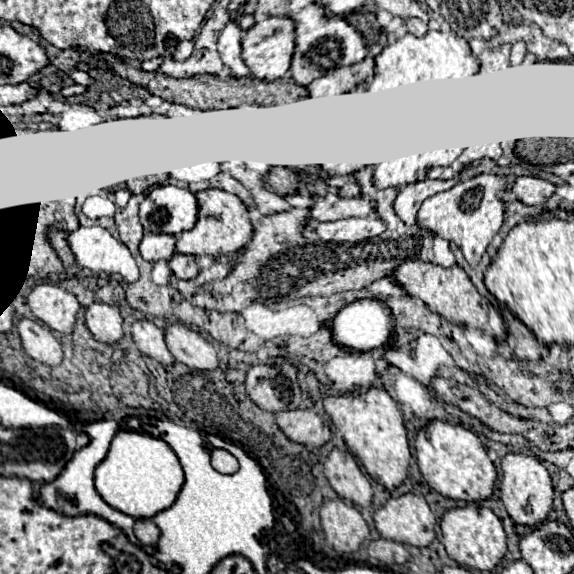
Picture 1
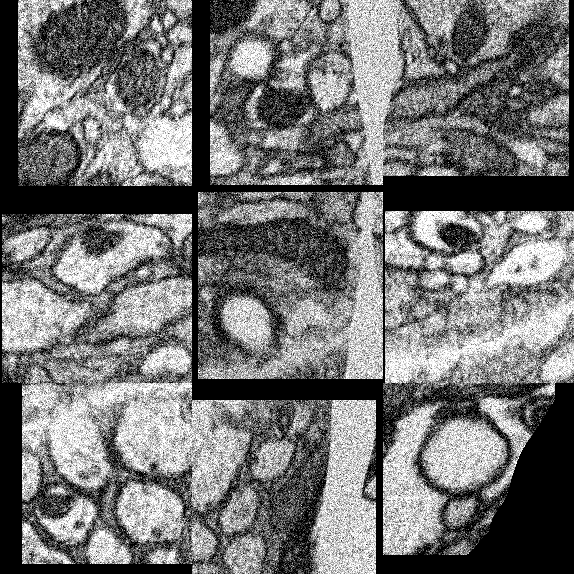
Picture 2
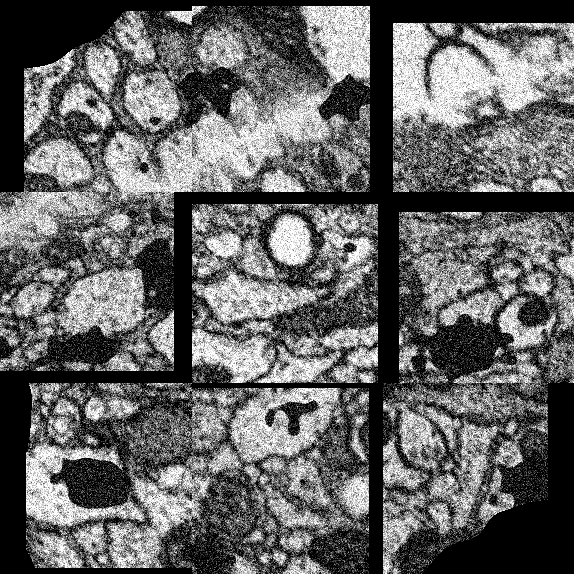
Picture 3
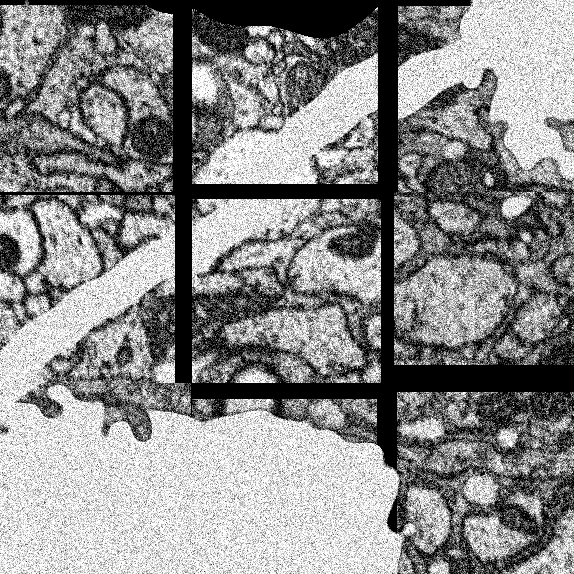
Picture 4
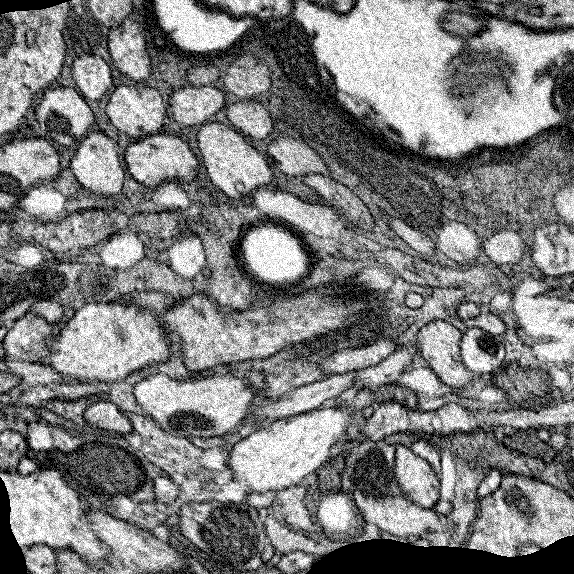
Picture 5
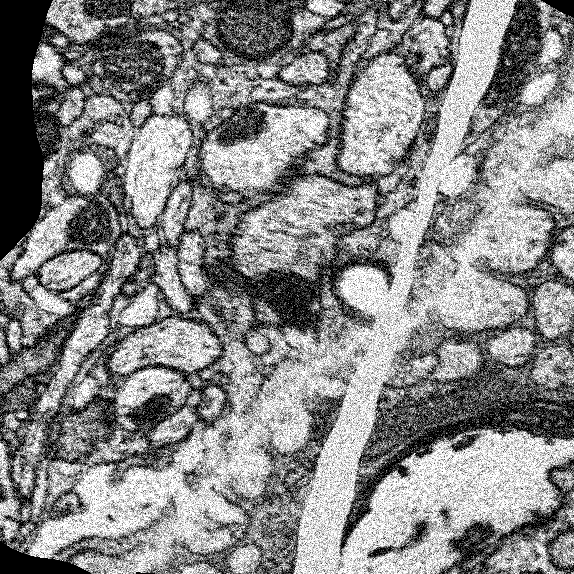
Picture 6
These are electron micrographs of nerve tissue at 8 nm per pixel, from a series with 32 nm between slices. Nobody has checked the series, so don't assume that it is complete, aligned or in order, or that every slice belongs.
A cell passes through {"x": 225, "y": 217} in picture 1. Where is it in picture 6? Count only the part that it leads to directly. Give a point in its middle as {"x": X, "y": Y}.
{"x": 182, "y": 341}

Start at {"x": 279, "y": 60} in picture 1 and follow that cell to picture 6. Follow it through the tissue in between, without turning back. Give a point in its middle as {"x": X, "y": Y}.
{"x": 63, "y": 271}

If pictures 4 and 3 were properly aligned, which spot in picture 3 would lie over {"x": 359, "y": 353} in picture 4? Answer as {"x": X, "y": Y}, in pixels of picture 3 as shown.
{"x": 201, "y": 291}

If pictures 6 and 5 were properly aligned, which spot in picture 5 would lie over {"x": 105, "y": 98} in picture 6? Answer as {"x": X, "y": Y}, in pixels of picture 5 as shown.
{"x": 272, "y": 537}

